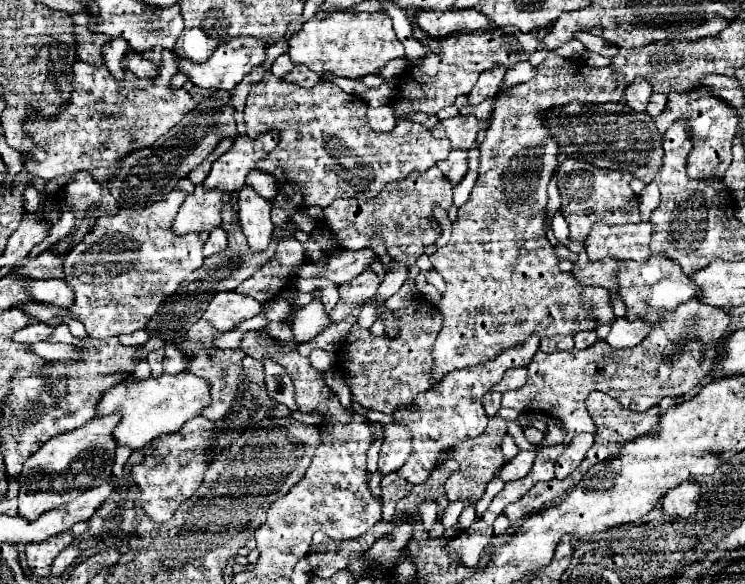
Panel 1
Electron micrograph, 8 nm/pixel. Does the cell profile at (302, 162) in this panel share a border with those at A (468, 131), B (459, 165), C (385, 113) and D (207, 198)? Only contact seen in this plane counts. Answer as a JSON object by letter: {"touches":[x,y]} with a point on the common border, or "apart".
{"A":{"touches":[442,138]},"B":{"touches":[445,158]},"C":{"touches":[374,129]},"D":"apart"}

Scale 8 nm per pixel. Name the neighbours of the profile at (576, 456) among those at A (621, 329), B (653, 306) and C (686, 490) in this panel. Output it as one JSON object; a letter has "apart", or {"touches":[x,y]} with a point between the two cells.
{"A":"apart","B":{"touches":[567,446]},"C":"apart"}

